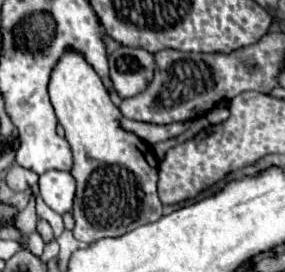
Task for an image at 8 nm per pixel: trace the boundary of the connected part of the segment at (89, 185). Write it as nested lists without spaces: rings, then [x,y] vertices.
[[[76,51],[64,53],[56,69],[52,71],[52,79],[48,85],[48,93],[52,99],[52,107],[56,111],[56,117],[60,125],[66,129],[66,141],[70,143],[72,155],[74,155],[74,167],[72,175],[78,183],[76,199],[74,199],[74,237],[84,243],[94,243],[96,239],[104,237],[116,237],[124,235],[144,223],[156,221],[162,217],[162,201],[158,197],[158,161],[148,149],[148,143],[144,143],[138,135],[132,131],[126,131],[120,125],[122,113],[112,103],[106,87],[102,85],[100,77],[88,63],[84,63],[82,55],[76,55]]]

